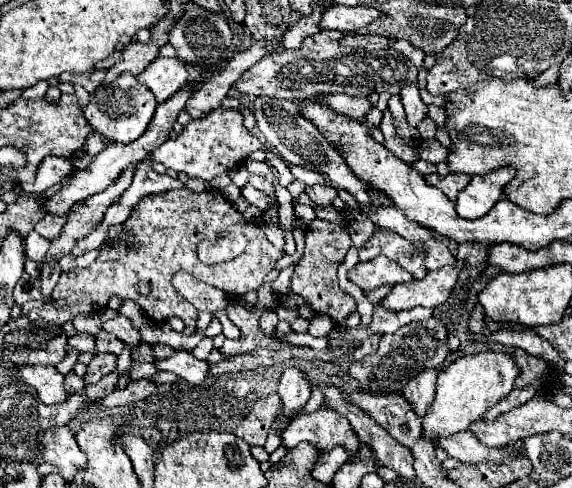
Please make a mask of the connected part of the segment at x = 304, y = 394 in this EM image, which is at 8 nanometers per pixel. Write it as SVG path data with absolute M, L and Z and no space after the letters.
M298 367L284 369L284 373L280 377L280 385L278 385L278 395L282 397L282 403L284 403L282 415L298 413L312 395L312 385L310 385L306 373Z

